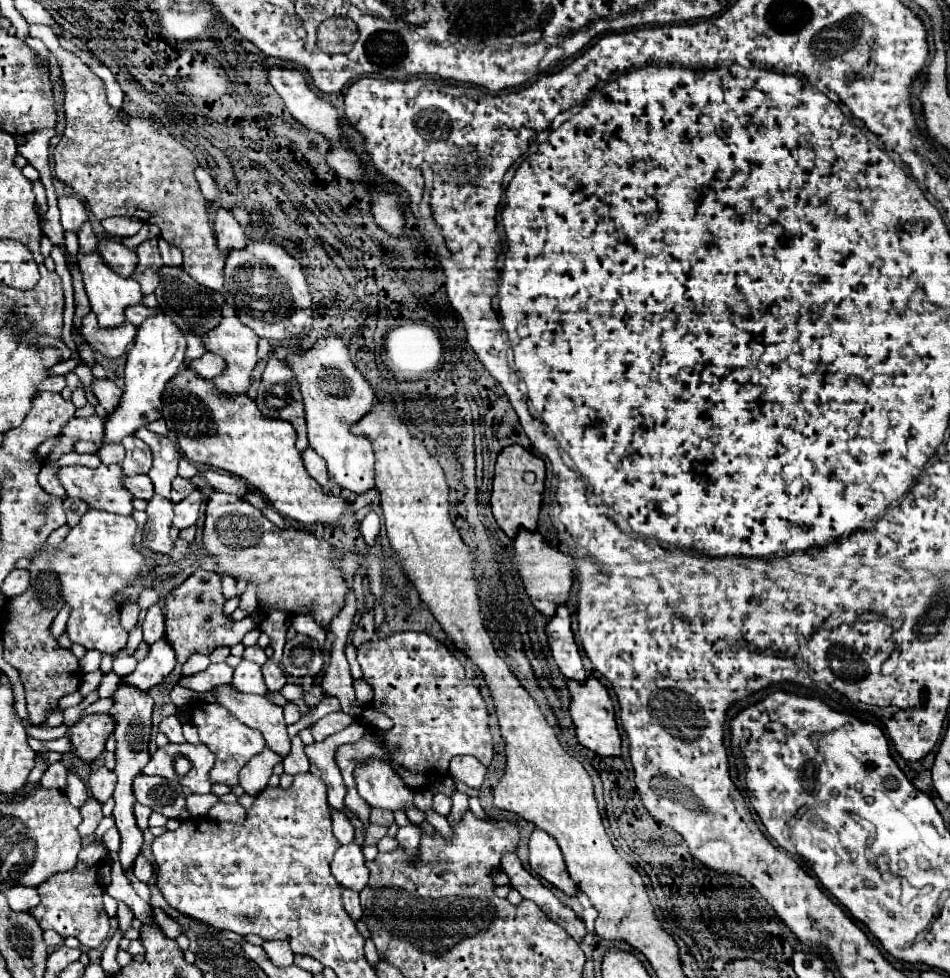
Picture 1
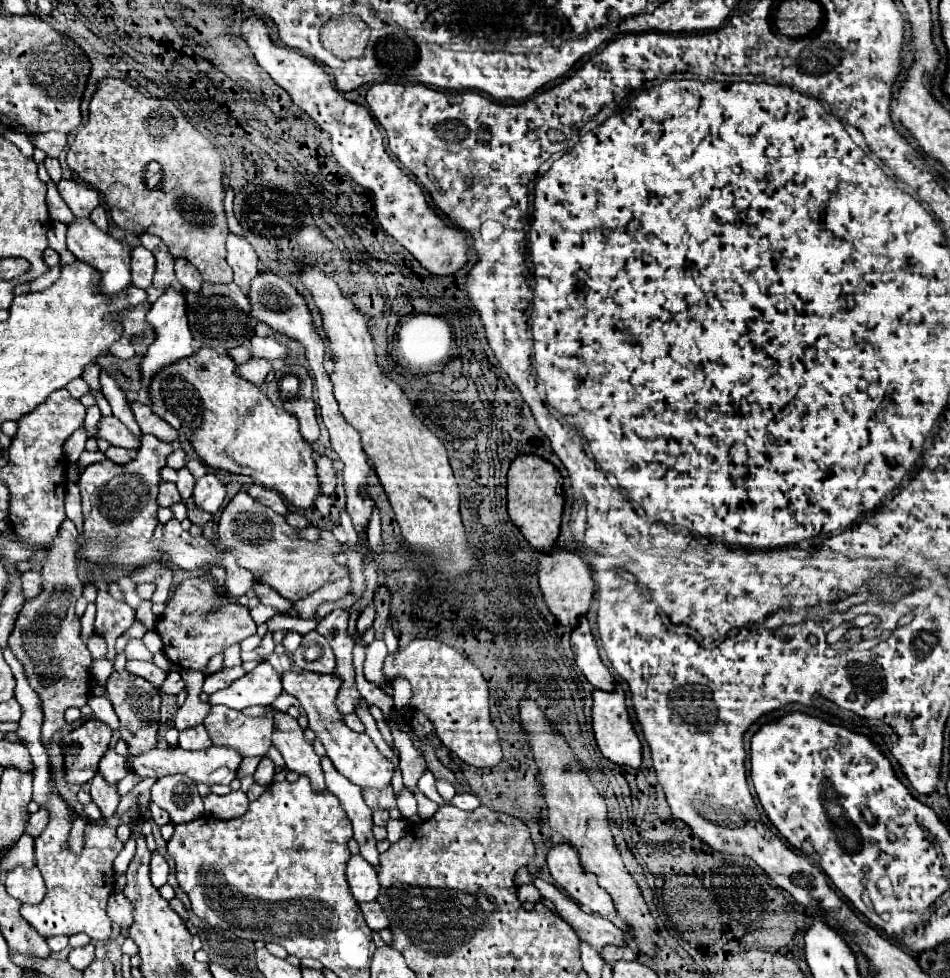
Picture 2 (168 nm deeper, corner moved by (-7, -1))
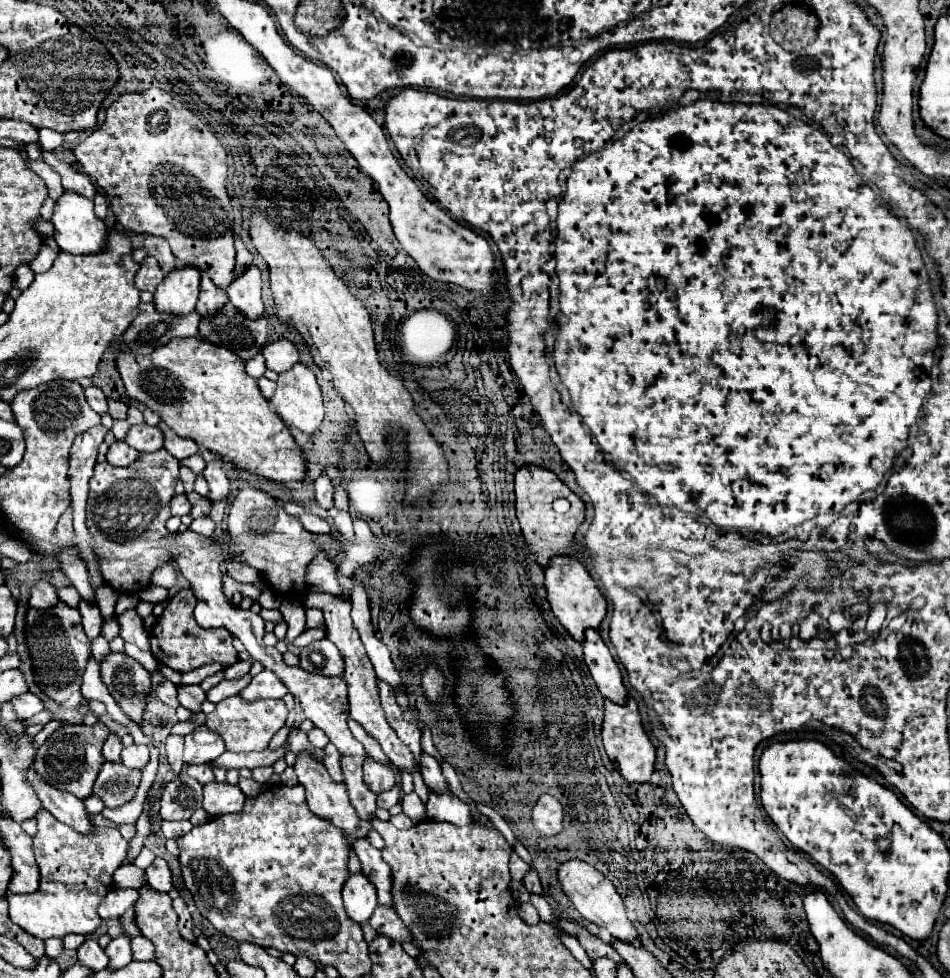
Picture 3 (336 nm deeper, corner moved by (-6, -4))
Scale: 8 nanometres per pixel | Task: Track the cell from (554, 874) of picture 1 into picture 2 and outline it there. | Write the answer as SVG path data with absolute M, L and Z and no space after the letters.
M564 842L564 844L552 846L548 850L546 860L556 884L564 888L576 904L590 908L592 912L604 918L610 918L614 914L612 898L608 896L608 892L604 892L604 888L598 886L594 874L584 876L578 854L570 844Z

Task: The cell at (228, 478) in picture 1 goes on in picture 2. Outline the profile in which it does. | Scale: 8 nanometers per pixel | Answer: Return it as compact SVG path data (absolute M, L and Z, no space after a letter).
M244 484L242 488L244 488L254 500L258 500L260 504L272 508L272 510L278 512L278 514L286 514L286 504L282 502L282 498L280 498L276 492L268 490L268 488L264 488L264 486L258 486L258 484Z

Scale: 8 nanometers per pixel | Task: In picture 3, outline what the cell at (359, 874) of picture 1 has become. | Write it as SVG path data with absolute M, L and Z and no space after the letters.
M351 875L343 885L343 903L347 915L357 923L367 923L377 907L377 895L373 883L363 875Z

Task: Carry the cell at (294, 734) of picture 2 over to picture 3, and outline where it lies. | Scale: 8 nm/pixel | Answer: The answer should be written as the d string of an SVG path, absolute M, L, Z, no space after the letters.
M301 753L297 755L297 763L295 763L295 773L299 777L299 783L305 787L307 791L307 803L309 803L309 809L319 815L321 819L327 819L331 821L335 827L339 827L343 833L345 833L345 839L349 843L349 847L353 845L355 839L361 839L361 837L367 837L369 831L371 831L371 825L369 823L363 823L363 819L359 819L359 815L355 815L355 807L351 807L351 801L347 799L347 789L343 787L343 783L335 783L325 765L317 763L311 755L307 753Z

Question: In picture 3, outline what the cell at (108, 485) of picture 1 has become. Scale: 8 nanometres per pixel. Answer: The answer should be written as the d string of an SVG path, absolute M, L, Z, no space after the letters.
M161 449L155 453L141 453L135 463L129 467L115 467L109 463L97 463L95 473L89 481L89 501L87 501L87 529L93 537L93 551L97 555L99 571L107 585L121 593L135 593L145 589L151 583L151 575L157 567L171 561L171 553L165 547L165 539L169 531L165 529L165 521L171 517L171 499L175 495L175 483L179 479L177 459Z

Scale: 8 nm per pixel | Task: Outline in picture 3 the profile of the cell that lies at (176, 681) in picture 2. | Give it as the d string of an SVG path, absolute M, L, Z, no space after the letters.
M185 685L179 689L179 701L185 709L197 713L201 711L201 703L207 699L207 693L199 685Z

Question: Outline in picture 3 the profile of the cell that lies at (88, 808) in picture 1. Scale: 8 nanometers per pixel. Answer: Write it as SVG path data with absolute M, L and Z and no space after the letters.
M105 763L95 781L93 793L103 799L107 807L119 807L135 797L141 783L141 771L129 769L123 763Z

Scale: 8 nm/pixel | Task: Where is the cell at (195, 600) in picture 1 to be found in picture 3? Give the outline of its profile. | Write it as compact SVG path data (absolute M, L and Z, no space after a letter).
M181 589L179 593L167 599L163 615L157 619L157 623L149 631L153 657L159 663L179 673L189 673L207 663L221 663L225 667L237 663L239 657L231 643L233 641L231 633L223 629L201 629L193 619L193 609L195 609L195 595L191 589Z

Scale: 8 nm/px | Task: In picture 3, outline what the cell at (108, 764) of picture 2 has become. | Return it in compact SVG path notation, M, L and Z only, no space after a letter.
M109 733L109 737L107 737L107 741L105 741L105 745L103 745L103 755L105 755L105 759L107 761L121 761L121 749L123 749L123 743L121 743L121 739L115 735L115 733Z

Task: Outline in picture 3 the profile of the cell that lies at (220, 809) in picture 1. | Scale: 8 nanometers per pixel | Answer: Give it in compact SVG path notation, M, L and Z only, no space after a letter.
M209 781L203 785L203 809L211 817L219 817L225 813L237 813L243 809L245 795L237 785Z

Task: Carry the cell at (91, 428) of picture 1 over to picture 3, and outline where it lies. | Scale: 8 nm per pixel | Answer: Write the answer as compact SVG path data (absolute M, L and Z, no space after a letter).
M147 423L131 427L125 443L129 443L131 447L135 447L141 453L147 451L159 451L163 449L163 431L159 427L151 427Z

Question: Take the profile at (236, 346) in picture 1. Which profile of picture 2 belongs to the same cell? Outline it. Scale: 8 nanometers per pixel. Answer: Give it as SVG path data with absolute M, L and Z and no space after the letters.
M254 334L248 344L250 344L250 352L252 352L254 358L278 360L278 358L284 358L286 356L286 346L278 344L270 336L258 336L258 334Z

